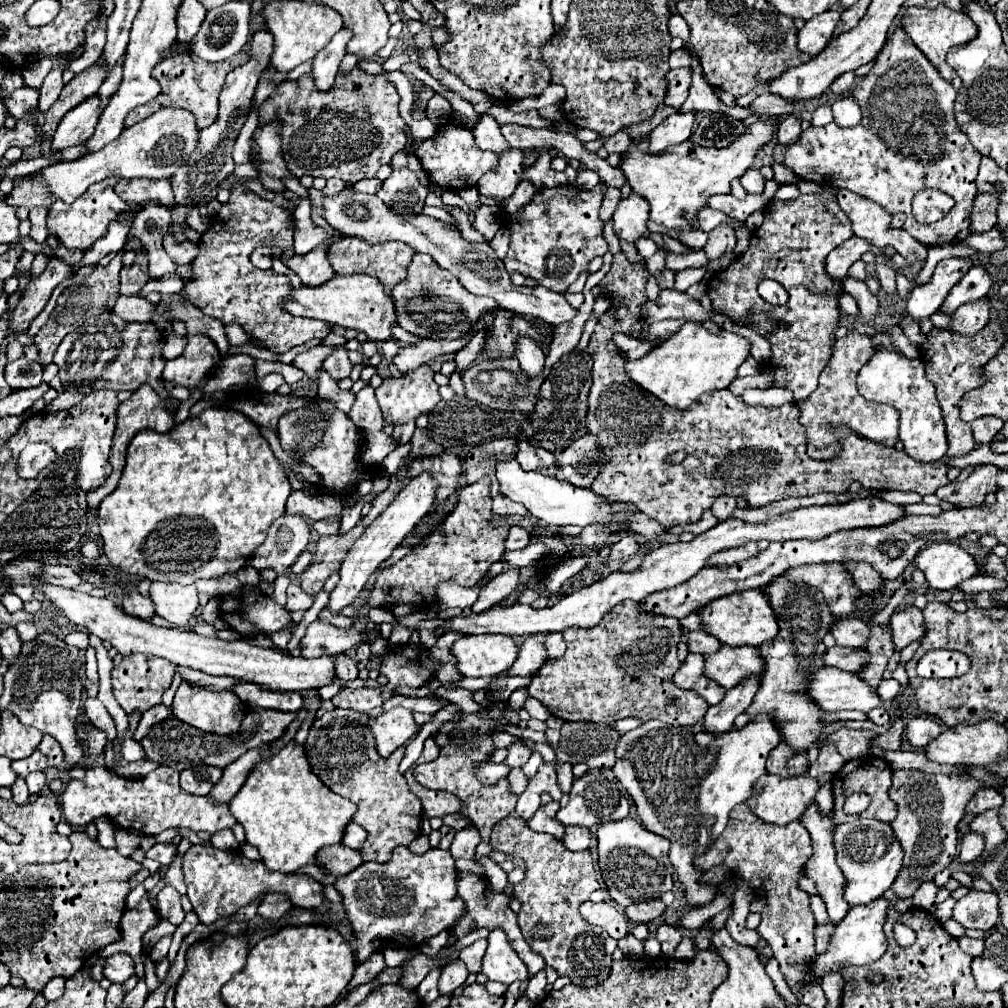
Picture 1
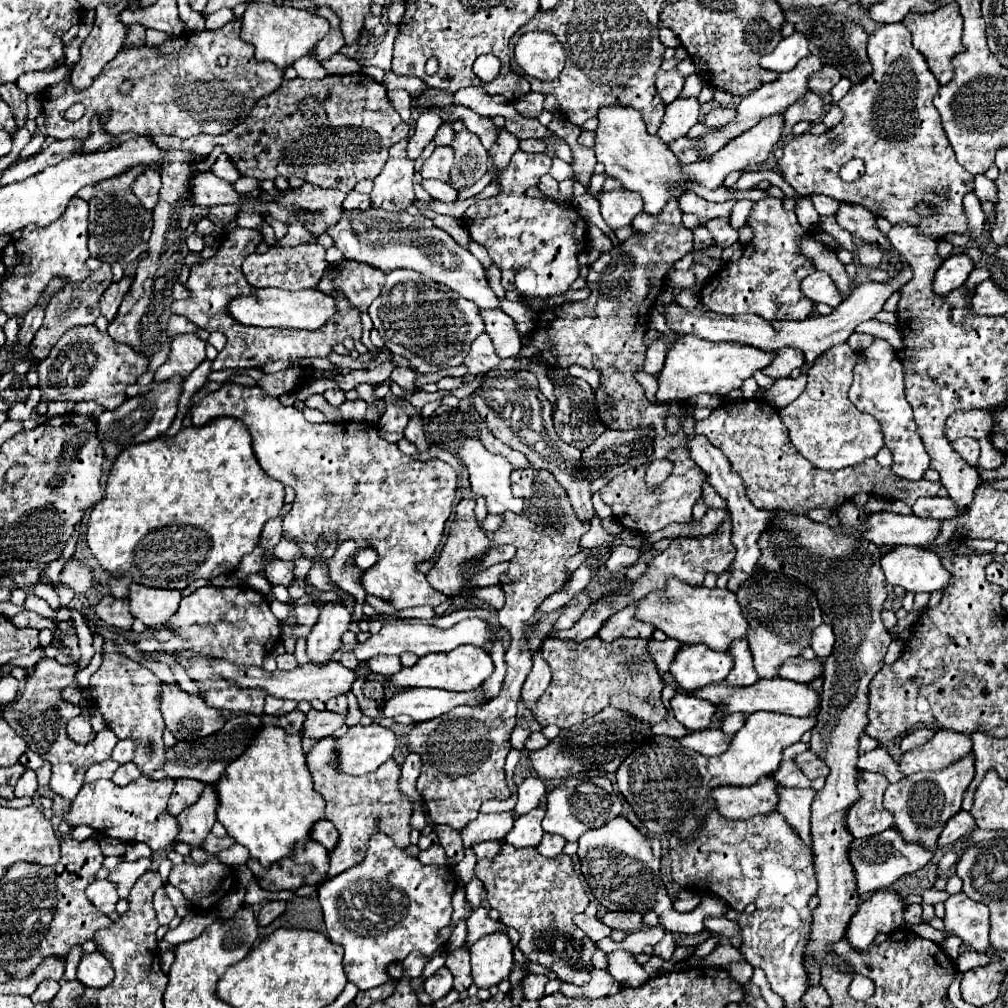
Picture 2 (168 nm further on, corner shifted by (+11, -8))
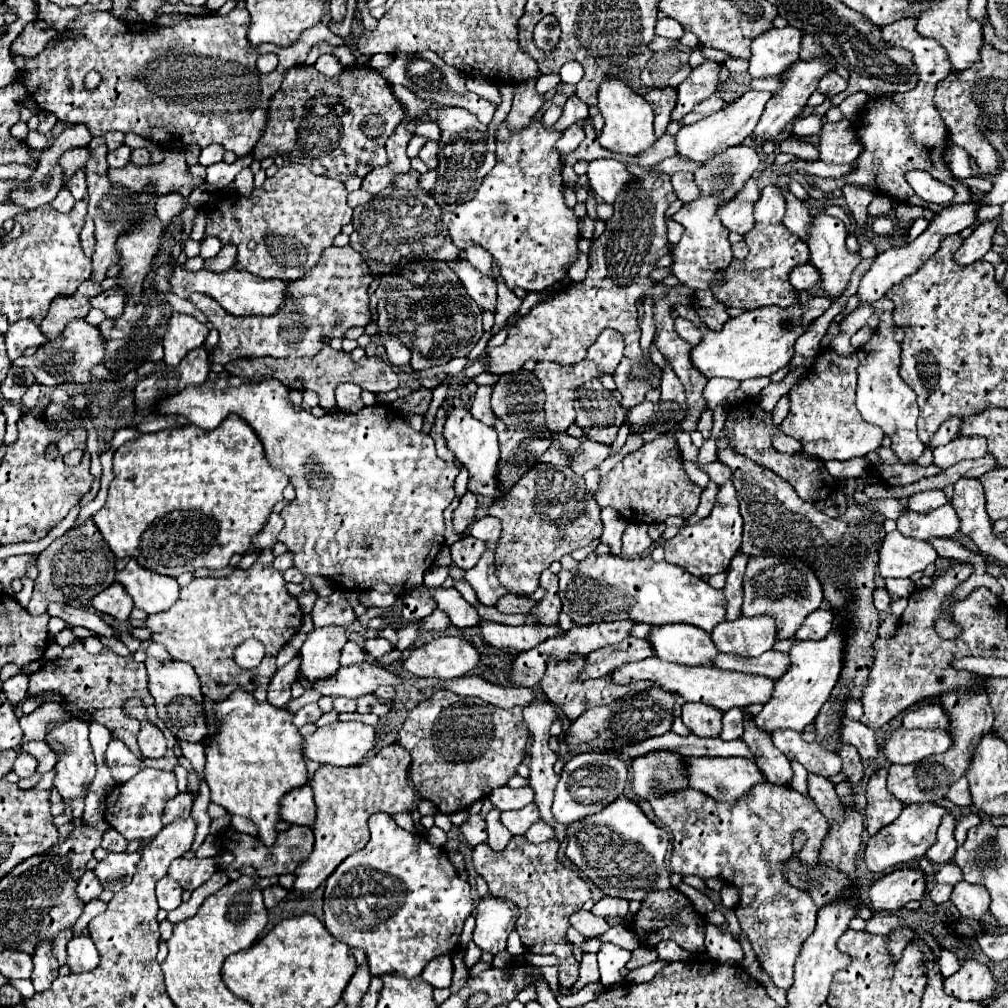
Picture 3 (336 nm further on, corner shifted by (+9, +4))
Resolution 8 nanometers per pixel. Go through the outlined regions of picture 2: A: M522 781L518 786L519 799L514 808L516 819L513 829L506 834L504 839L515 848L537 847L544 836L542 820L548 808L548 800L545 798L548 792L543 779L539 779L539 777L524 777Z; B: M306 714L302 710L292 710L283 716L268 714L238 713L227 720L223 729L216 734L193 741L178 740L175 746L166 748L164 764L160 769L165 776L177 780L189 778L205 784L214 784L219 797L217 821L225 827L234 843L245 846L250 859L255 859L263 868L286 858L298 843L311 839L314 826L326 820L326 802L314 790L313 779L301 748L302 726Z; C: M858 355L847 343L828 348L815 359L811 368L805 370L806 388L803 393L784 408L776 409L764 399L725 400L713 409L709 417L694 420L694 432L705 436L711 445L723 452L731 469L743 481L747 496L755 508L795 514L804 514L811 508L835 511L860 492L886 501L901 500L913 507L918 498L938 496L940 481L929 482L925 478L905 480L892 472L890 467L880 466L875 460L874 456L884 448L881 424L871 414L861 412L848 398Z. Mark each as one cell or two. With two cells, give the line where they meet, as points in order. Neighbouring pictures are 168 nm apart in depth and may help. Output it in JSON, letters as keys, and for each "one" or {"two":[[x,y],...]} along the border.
{"A":{"two":[[544,798],[529,811],[516,817]]},"B":{"two":[[300,734],[288,733],[277,725],[266,724],[214,784]]},"C":{"two":[[778,409],[790,441],[815,467],[823,470],[839,468],[874,457]]}}

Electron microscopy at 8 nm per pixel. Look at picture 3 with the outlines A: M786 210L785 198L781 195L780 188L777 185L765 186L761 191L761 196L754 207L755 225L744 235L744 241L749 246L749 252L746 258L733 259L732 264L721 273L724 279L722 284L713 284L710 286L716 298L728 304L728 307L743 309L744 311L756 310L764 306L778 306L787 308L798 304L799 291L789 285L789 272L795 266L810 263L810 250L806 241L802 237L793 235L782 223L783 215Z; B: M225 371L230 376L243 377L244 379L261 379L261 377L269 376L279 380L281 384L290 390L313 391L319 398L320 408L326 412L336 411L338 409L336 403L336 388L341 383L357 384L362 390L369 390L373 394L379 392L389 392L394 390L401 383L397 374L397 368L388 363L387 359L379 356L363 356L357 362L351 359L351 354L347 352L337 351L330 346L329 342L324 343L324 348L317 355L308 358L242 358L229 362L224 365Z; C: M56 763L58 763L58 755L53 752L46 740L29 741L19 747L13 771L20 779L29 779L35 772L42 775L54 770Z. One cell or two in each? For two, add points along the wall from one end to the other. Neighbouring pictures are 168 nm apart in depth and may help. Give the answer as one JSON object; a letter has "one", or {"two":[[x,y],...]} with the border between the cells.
{"A":"one","B":"one","C":{"two":[[19,750],[29,753],[35,758],[37,762],[36,771]]}}

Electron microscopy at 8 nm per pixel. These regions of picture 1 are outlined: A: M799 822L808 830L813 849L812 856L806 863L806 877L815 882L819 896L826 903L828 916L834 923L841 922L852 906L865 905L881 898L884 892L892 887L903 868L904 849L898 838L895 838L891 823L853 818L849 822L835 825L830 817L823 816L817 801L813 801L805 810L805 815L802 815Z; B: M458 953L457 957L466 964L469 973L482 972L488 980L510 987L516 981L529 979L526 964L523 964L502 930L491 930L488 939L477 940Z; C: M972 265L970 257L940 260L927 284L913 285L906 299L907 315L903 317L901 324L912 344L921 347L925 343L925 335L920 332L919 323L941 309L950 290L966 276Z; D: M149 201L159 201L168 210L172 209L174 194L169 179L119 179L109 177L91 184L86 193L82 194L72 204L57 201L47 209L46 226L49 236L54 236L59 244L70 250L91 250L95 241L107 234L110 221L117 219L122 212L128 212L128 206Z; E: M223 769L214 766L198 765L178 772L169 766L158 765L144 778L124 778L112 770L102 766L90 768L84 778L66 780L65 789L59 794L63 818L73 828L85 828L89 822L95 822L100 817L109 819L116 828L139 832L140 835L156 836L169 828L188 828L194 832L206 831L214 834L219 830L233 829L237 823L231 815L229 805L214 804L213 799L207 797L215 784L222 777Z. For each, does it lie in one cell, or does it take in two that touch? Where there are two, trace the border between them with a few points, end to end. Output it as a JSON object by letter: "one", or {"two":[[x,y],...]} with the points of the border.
{"A":{"two":[[835,825],[832,830],[835,861],[842,872],[845,882],[843,898],[851,906]]},"B":{"two":[[487,939],[480,965],[481,971]]},"C":"one","D":{"two":[[118,178],[113,186],[113,191],[129,205]]},"E":{"two":[[180,772],[178,783],[185,791],[193,795],[206,796]]}}

